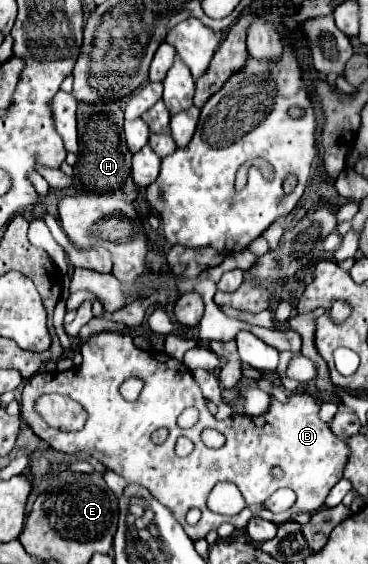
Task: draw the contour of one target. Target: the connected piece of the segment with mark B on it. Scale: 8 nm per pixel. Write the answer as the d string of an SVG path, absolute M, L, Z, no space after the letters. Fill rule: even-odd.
M104 331L98 335L92 335L88 341L82 343L82 365L74 367L70 371L54 371L54 373L38 373L34 375L34 379L30 379L22 391L22 415L26 419L26 423L32 427L32 431L44 439L52 449L60 451L60 453L68 453L68 455L76 455L76 457L96 457L106 469L122 475L126 481L134 481L144 485L158 501L162 501L162 505L166 505L174 517L182 523L184 531L188 533L190 539L198 541L204 539L210 531L216 531L222 523L232 523L236 529L244 529L248 525L250 519L254 517L262 517L268 519L276 525L286 523L286 521L294 521L294 517L298 513L314 513L318 509L324 507L324 501L330 493L330 489L342 479L342 471L346 465L346 457L348 457L348 447L340 437L334 437L332 429L320 419L320 405L316 403L316 399L308 393L292 393L288 395L288 401L282 403L278 399L270 401L270 407L266 413L258 415L258 417L250 417L250 415L230 415L224 421L216 421L214 415L210 413L210 409L206 407L206 401L202 397L202 391L198 389L190 369L176 361L174 357L166 355L166 353L156 353L156 351L146 351L134 345L134 339L130 335L122 335L122 333L112 333L112 331ZM128 377L140 377L144 381L144 389L140 393L140 397L136 401L126 401L120 393L118 387L128 379ZM48 393L62 393L72 397L74 401L78 401L86 411L88 411L88 421L84 425L84 429L80 431L72 431L72 433L64 433L58 431L54 427L50 427L40 413L34 409L36 399ZM186 407L198 407L200 411L200 419L194 427L190 429L180 429L176 425L176 417L186 409ZM160 427L166 427L170 431L168 439L162 445L154 445L152 443L152 433ZM204 429L218 429L224 437L226 437L226 445L220 449L208 449L202 441L202 431ZM178 437L188 437L190 441L194 441L194 451L188 457L178 457L174 453L174 445ZM280 467L282 469L282 477L276 479L272 475L272 469ZM220 481L230 481L234 483L242 497L246 499L246 507L236 515L236 517L226 517L226 515L218 515L212 513L206 505L210 491L214 489L216 483ZM280 487L292 487L296 493L296 503L292 509L288 509L282 515L270 513L264 509L264 501ZM198 507L202 511L202 519L196 525L188 525L186 523L186 513L188 509Z

